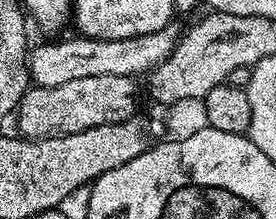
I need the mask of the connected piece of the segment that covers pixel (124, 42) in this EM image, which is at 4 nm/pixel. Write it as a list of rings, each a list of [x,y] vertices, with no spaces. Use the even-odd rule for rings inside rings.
[[[173,23],[162,27],[162,31],[150,31],[150,35],[136,35],[134,39],[94,39],[73,35],[65,41],[54,39],[50,45],[40,45],[31,50],[26,58],[28,76],[33,86],[41,89],[62,87],[74,79],[87,79],[90,75],[122,75],[139,78],[162,64],[174,51],[180,40],[181,26]]]

